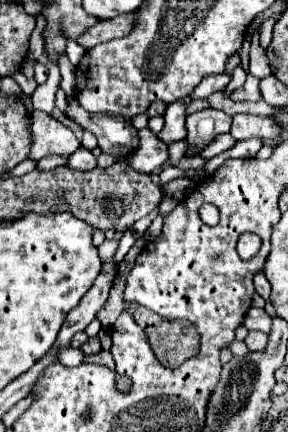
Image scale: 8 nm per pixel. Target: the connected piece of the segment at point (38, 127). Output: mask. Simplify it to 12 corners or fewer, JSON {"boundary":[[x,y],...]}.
{"boundary":[[34,111],[28,159],[72,155],[74,133]]}

